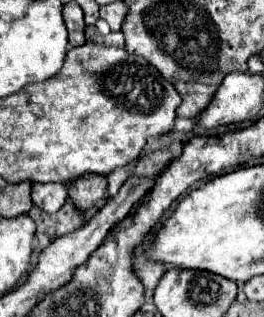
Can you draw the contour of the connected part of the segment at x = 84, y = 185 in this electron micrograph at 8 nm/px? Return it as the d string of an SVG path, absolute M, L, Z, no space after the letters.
M79 176L69 184L69 196L75 204L87 212L95 206L95 200L107 198L107 178L105 176Z

